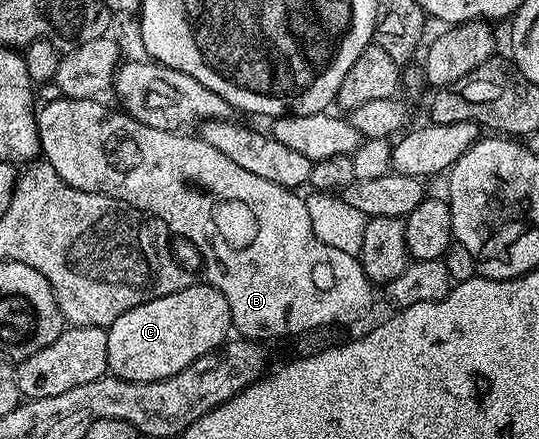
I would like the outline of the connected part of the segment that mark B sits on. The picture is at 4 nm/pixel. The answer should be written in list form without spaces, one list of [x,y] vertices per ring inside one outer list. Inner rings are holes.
[[[97,97],[89,99],[56,98],[51,100],[42,111],[40,108],[36,112],[37,132],[44,162],[51,164],[55,173],[59,173],[59,177],[63,177],[63,181],[67,181],[67,185],[71,185],[75,189],[122,199],[124,203],[129,203],[132,207],[137,207],[141,211],[163,220],[174,236],[182,235],[187,242],[194,243],[198,253],[201,254],[202,261],[205,262],[206,276],[204,275],[204,278],[209,286],[219,289],[227,297],[227,305],[231,313],[231,327],[238,336],[258,341],[270,341],[269,339],[277,339],[280,335],[301,335],[304,331],[315,330],[316,327],[329,327],[332,323],[353,323],[372,305],[375,287],[365,276],[360,258],[351,253],[343,253],[340,249],[333,249],[329,245],[323,245],[323,241],[319,241],[315,237],[315,229],[311,229],[311,216],[307,214],[305,200],[296,190],[283,185],[275,185],[275,181],[263,181],[263,177],[255,177],[255,173],[247,173],[247,169],[235,165],[235,161],[231,161],[231,157],[223,157],[223,153],[219,153],[219,149],[211,149],[211,145],[207,145],[207,141],[203,141],[196,134],[151,129],[151,125],[143,125],[139,121],[135,121],[130,115],[125,114],[124,110],[112,111],[111,108],[104,107],[100,103],[102,100]]]

